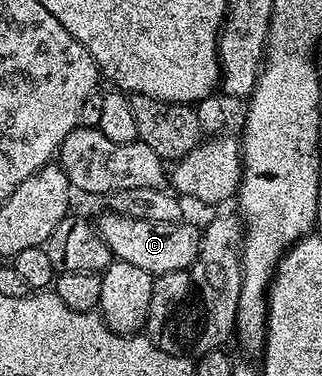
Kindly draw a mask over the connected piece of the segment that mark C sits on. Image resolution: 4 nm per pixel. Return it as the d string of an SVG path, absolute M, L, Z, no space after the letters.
M110 210L104 213L99 224L97 223L97 231L116 260L133 262L133 266L141 266L141 270L156 277L169 270L190 269L191 263L197 258L201 232L198 227L187 224L188 222L170 224L129 218Z

